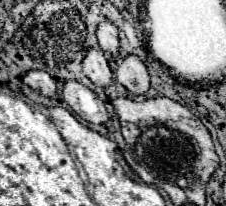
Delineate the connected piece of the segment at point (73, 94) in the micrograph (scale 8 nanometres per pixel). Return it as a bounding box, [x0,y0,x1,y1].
[62,81,110,125]

